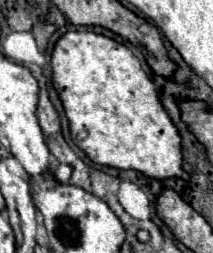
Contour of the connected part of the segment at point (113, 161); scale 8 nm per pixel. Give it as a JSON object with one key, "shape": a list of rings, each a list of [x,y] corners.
{"shape":[[[70,30],[56,40],[50,64],[52,84],[62,100],[70,136],[94,164],[120,170],[138,170],[158,180],[184,176],[184,170],[180,168],[180,134],[176,132],[176,126],[162,108],[158,92],[142,70],[140,60],[124,44],[90,30]]]}

